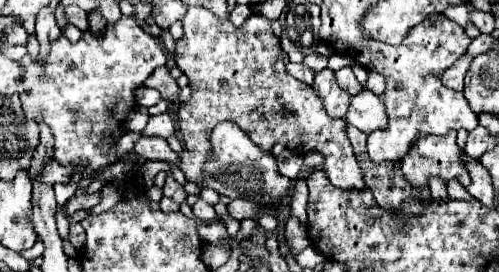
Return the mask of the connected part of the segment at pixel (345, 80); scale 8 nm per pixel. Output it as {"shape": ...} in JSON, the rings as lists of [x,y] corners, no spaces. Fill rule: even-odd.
{"shape":[[[344,66],[344,68],[336,70],[336,80],[338,80],[338,86],[344,88],[346,92],[350,92],[350,94],[358,94],[362,90],[362,84],[356,80],[350,66]]]}

